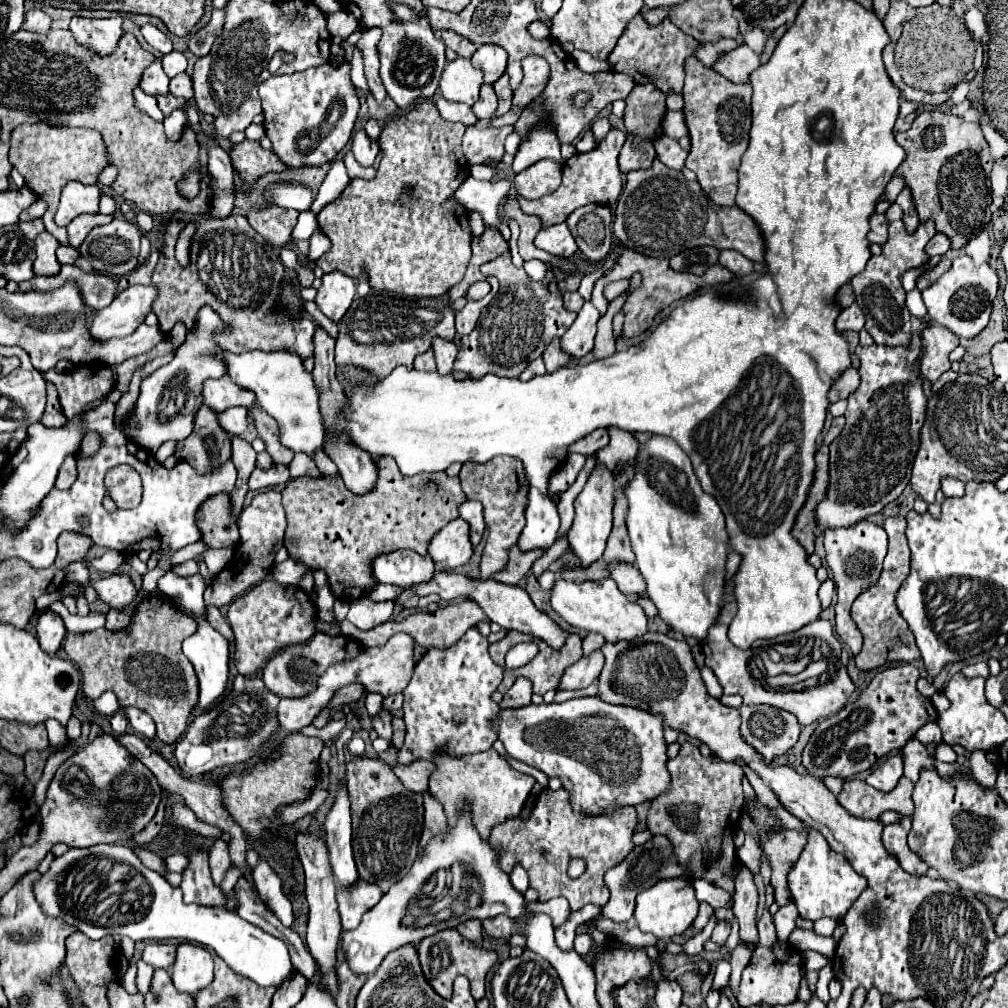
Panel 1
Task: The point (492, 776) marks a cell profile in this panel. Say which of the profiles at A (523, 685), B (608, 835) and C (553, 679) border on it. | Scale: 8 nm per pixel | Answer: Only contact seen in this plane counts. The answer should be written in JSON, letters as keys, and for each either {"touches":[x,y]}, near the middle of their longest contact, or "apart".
{"A":"apart","B":{"touches":[499,824]},"C":"apart"}

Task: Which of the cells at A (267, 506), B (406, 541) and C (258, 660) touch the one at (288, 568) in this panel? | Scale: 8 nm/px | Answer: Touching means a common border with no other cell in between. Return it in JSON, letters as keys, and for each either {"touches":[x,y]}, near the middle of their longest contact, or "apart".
{"A":{"touches":[270,569]},"B":{"touches":[301,561]},"C":{"touches":[280,583]}}

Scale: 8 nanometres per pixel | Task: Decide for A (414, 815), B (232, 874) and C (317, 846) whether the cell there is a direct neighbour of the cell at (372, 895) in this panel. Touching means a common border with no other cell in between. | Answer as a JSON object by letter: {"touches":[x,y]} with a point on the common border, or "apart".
{"A":{"touches":[369,881]},"B":"apart","C":{"touches":[337,909]}}

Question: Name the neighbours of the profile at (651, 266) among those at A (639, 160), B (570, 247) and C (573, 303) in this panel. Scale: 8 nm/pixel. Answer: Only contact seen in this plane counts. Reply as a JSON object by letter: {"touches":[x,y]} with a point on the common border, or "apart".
{"A":"apart","B":"apart","C":"apart"}

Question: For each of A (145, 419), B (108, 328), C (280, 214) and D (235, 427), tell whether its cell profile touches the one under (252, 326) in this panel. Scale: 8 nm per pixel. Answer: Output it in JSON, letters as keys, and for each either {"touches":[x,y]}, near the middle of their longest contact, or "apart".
{"A":{"touches":[212,312]},"B":{"touches":[156,297]},"C":{"touches":[261,235]},"D":"apart"}

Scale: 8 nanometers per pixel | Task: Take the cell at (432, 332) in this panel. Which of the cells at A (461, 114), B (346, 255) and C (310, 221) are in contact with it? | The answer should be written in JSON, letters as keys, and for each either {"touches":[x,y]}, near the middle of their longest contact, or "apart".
{"A":"apart","B":{"touches":[408,296]},"C":"apart"}

